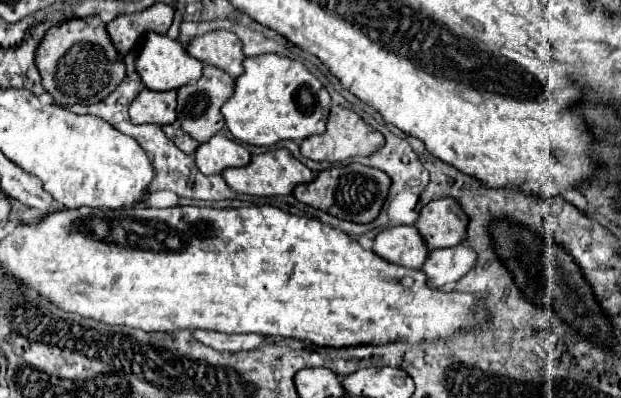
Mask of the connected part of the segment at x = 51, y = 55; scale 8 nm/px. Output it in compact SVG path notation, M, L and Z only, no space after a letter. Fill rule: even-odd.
M73 18L51 26L35 50L35 64L43 78L43 88L53 96L55 104L95 104L107 98L123 80L125 64L121 54L111 44L101 18Z

